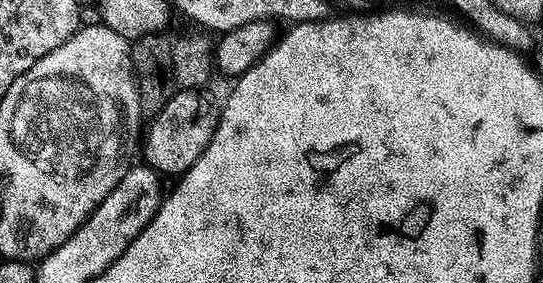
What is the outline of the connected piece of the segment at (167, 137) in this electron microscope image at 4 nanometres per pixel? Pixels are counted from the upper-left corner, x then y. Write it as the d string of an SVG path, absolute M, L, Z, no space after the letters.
M176 90L168 97L166 106L151 117L152 125L148 128L148 137L144 140L143 163L157 174L165 177L179 177L206 150L210 138L216 129L217 109L206 97L196 90Z

